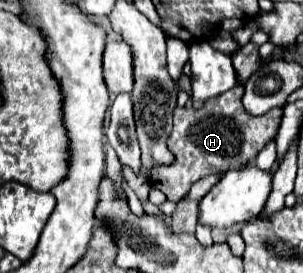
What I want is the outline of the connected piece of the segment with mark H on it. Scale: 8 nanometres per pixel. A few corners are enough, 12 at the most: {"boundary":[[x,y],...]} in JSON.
{"boundary":[[235,86],[203,108],[175,108],[149,184],[179,202],[191,184],[243,168],[275,138],[281,108],[263,116]]}

